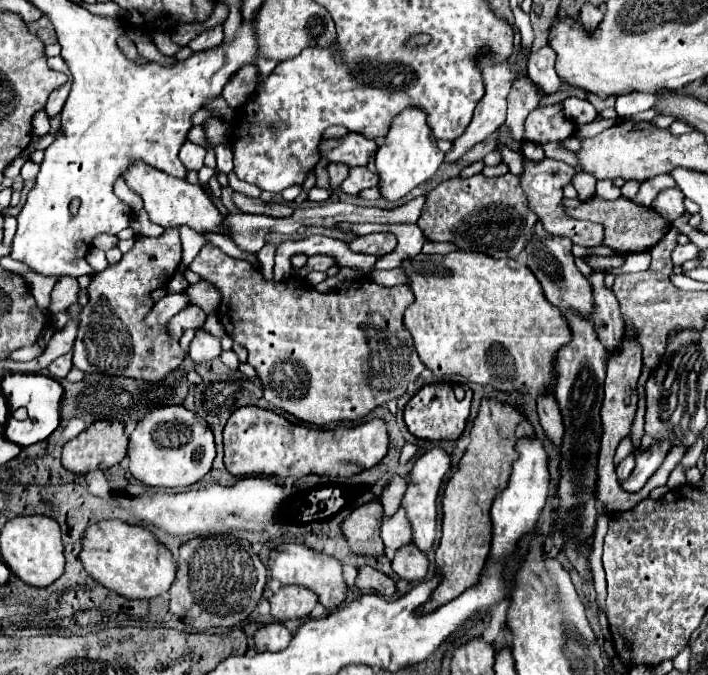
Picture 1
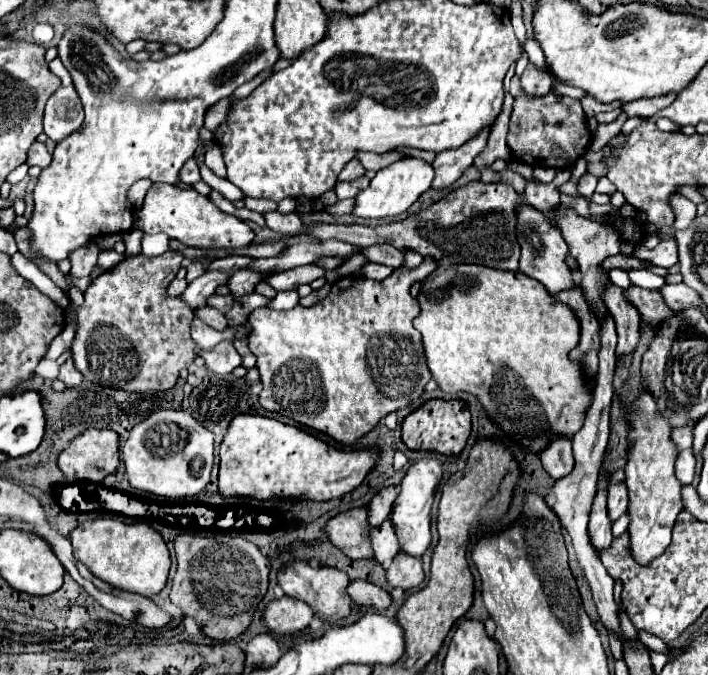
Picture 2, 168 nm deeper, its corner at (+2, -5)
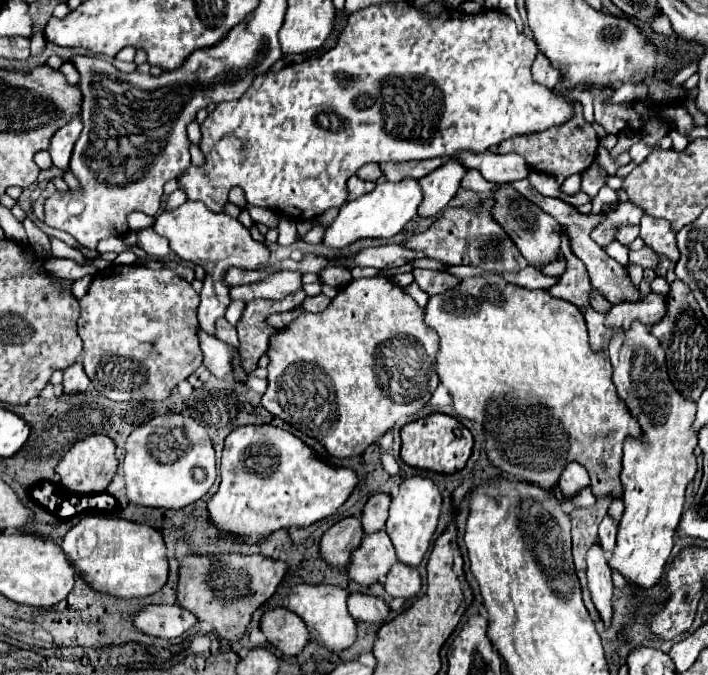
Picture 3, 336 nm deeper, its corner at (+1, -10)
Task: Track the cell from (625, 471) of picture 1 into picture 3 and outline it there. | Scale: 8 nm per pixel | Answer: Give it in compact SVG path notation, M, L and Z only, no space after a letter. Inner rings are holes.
M606 516L600 524L600 530L598 530L598 544L604 548L604 552L612 552L614 550L614 544L616 544L616 524L612 522L610 516Z

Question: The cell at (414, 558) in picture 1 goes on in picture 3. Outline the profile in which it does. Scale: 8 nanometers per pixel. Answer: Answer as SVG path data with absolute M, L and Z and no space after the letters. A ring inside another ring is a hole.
M396 562L386 578L384 590L392 596L392 598L414 598L420 590L422 590L422 578L420 572L412 566L406 566L402 562Z

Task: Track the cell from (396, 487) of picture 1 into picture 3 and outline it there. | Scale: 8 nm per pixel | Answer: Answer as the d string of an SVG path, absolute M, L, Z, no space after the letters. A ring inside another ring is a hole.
M374 494L368 498L364 510L362 510L362 530L364 534L374 534L384 528L388 518L388 506L390 496L388 494Z

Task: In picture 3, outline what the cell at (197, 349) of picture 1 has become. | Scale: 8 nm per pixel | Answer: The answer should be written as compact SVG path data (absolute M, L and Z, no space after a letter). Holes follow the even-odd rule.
M184 202L180 208L172 212L164 212L158 216L154 224L154 232L170 240L172 252L176 252L182 260L192 260L206 270L204 288L200 292L200 306L198 306L198 324L212 336L214 322L224 316L230 304L230 286L224 282L224 274L228 268L244 268L244 270L258 270L268 264L270 252L266 244L252 240L248 228L244 228L238 220L230 218L228 214L216 214L206 208L202 202Z

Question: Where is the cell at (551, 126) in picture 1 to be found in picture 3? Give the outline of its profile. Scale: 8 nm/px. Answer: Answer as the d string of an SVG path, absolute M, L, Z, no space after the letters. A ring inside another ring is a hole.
M582 106L576 108L576 114L570 122L562 126L554 126L544 132L536 132L530 136L516 136L498 146L500 154L506 152L518 152L526 158L526 162L536 170L550 176L572 176L582 174L594 160L596 160L596 148L598 148L598 136L594 128L582 118Z

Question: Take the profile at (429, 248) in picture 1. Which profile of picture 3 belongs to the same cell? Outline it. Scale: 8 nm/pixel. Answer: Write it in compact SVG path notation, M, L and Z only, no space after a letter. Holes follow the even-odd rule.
M382 276L380 278L358 278L340 290L340 294L328 306L328 310L318 312L318 314L302 312L288 328L282 328L276 332L276 336L272 336L270 348L268 348L268 356L270 356L268 390L262 396L262 406L268 412L272 412L274 416L292 424L302 434L316 438L328 450L330 456L334 456L334 458L356 456L358 452L364 452L370 444L374 444L380 436L384 436L400 418L408 418L426 406L426 402L432 398L432 394L440 382L438 374L436 374L436 354L438 354L438 334L426 326L424 312L414 302L414 298L404 294L398 284L392 284L390 280L386 280Z

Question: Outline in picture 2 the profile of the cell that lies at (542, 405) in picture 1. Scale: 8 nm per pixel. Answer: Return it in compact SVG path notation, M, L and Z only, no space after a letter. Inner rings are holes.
M553 437L549 441L549 445L541 451L541 461L545 471L553 477L559 479L563 475L567 475L573 469L573 453L571 453L571 439L559 439Z

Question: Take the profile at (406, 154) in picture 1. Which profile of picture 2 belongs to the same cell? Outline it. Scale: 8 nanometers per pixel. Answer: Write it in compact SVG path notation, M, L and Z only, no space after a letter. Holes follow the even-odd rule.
M419 157L397 159L389 167L377 171L377 175L371 179L371 185L355 197L353 213L359 217L371 217L371 219L395 217L399 213L405 213L419 199L419 195L431 187L431 181L433 181L433 165L431 163L427 163Z

